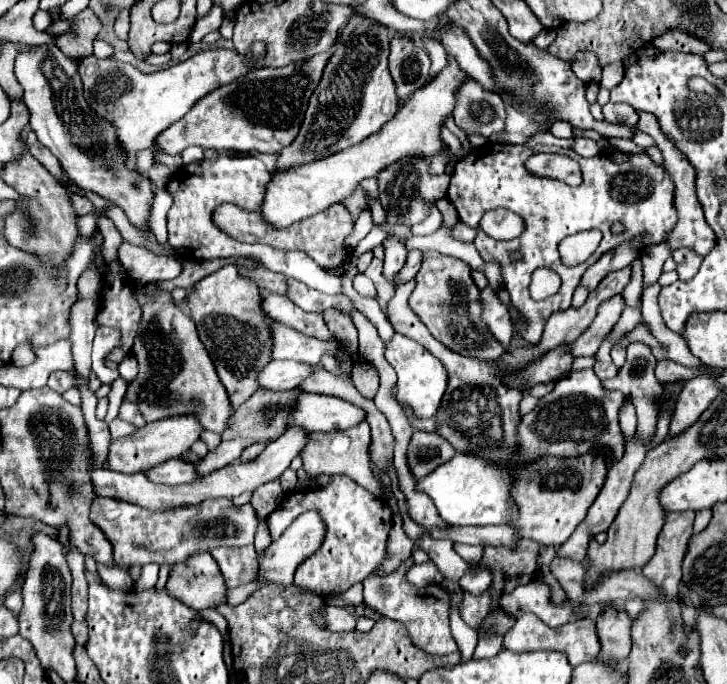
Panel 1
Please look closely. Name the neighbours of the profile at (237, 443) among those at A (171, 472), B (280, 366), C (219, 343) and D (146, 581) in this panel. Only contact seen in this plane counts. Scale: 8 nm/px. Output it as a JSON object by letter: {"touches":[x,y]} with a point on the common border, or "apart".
{"A":{"touches":[196,470]},"B":{"touches":[277,391]},"C":{"touches":[246,400]},"D":"apart"}

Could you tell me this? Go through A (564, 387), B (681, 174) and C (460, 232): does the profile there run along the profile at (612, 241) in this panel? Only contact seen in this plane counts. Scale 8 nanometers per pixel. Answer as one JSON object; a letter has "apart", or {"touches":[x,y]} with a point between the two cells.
{"A":"apart","B":{"touches":[672,200]},"C":{"touches":[468,224]}}

